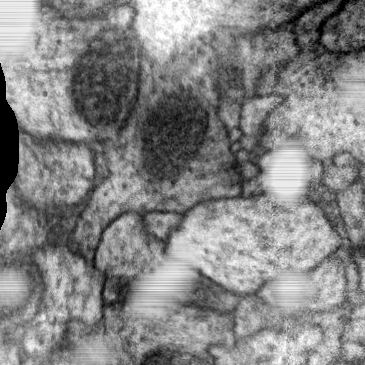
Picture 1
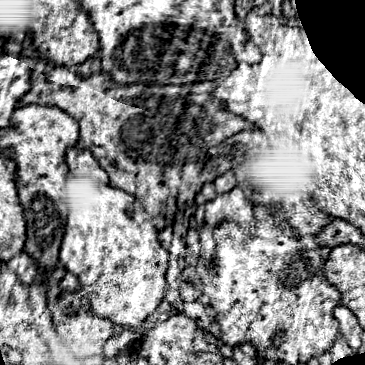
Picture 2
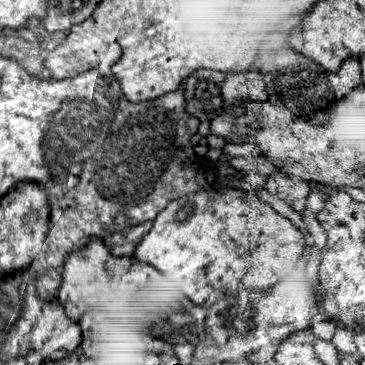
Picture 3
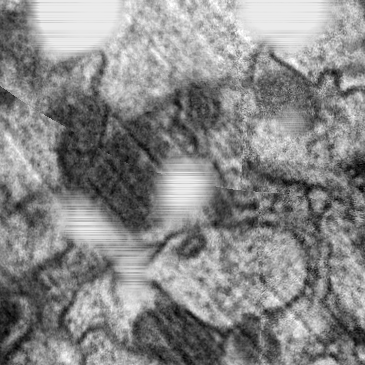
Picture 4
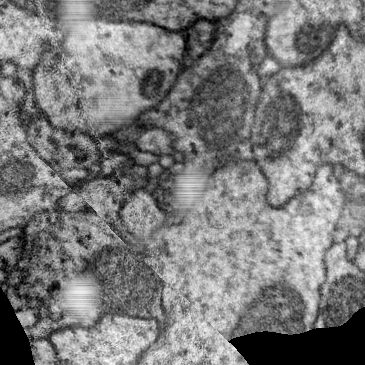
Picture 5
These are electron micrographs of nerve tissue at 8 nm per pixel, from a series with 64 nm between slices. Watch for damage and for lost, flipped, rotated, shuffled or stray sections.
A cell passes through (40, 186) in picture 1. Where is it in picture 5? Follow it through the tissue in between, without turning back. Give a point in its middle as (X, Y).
(297, 33)

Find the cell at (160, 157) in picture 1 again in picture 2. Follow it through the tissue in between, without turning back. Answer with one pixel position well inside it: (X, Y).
(165, 147)

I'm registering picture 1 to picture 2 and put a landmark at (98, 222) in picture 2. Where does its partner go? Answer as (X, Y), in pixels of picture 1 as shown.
(212, 247)

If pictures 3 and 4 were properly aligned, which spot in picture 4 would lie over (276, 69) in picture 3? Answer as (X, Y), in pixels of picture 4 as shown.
(265, 78)

